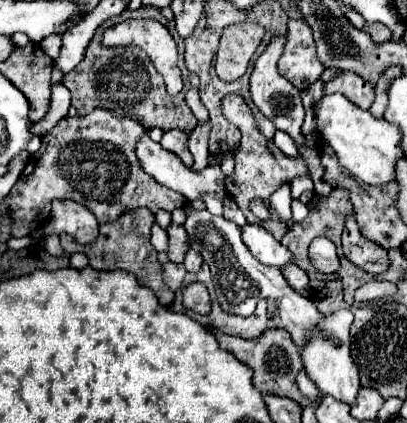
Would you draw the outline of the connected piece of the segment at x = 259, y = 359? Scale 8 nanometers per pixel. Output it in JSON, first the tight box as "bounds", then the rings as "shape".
{"bounds":[211,329,307,405],"shape":[[[211,329],[219,341],[219,345],[225,351],[231,351],[239,361],[243,361],[245,365],[249,365],[253,369],[253,385],[261,391],[261,393],[273,393],[273,395],[281,395],[281,397],[289,397],[293,401],[297,401],[299,405],[307,405],[307,397],[303,397],[303,393],[299,391],[299,387],[295,385],[295,377],[301,371],[301,357],[299,351],[295,349],[291,335],[285,329],[267,329],[261,337],[247,341],[241,337],[231,337],[231,335],[223,335],[215,329]]]}

